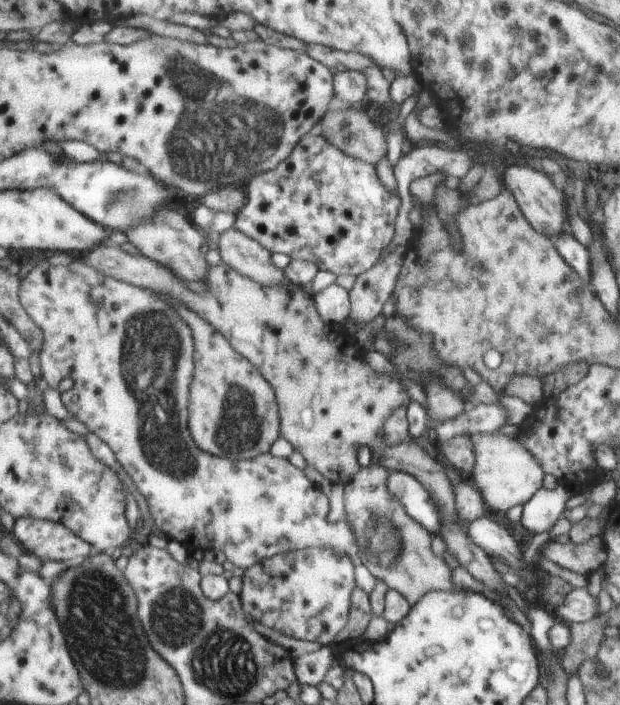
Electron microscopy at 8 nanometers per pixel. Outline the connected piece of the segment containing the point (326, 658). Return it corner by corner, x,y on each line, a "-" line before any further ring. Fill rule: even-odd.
327,645
321,646
316,652
294,658
297,682
300,685
317,687
333,662
334,658

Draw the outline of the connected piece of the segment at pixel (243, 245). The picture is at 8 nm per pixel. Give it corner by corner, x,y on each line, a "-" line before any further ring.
232,228
224,231
217,237
217,240
219,243
221,262
228,265
229,268
235,269
237,273
261,285
275,285
281,284
281,282
289,284
284,278
283,272
272,264
271,254
268,250
259,245
255,240
252,240
251,237
244,236
243,233

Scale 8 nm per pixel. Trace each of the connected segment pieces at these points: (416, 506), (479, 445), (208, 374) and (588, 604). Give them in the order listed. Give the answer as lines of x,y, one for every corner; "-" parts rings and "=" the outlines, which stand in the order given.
391,471
388,492
404,506
404,512
423,529
433,535
442,530
442,516
433,498
415,477
400,471
=
501,435
473,437
476,446
475,464
470,478
480,489
484,502
495,512
506,513
516,505
523,505
539,488
545,488
545,472
539,462
515,438
504,439
=
163,297
167,299
175,308
176,312
186,321
194,333
194,340
196,345
196,376
194,377
192,387
190,388
190,400
189,400
189,430
191,430
194,442
203,450
204,452
210,453
211,455
228,459
231,461
239,461
242,459
253,459
257,457
257,454
265,455
267,450
271,448
271,444
275,442
277,438
277,404
275,404
276,396
273,396
272,386
260,376
260,373
231,345
228,344
228,341
217,331
213,325
208,321
205,321
201,316
195,315
195,312
189,311
184,305
177,303
176,301
171,301
168,297
=
576,587
564,597
564,603
555,608
553,616
567,626
572,623
583,623
598,614
596,603
597,600
588,594
585,587

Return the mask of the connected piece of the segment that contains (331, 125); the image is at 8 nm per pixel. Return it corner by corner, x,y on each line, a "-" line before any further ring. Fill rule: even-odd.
355,107
325,112
321,126
321,136
341,153
373,166
383,159
385,140
381,128

